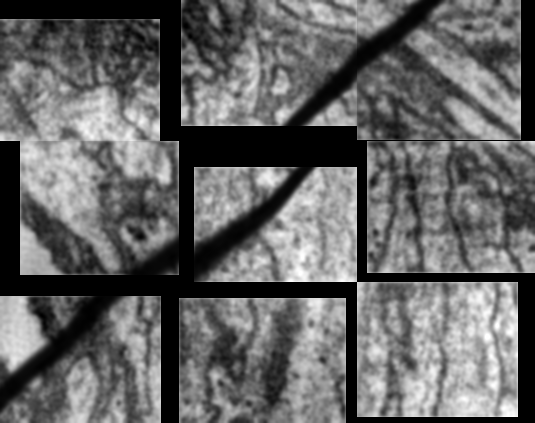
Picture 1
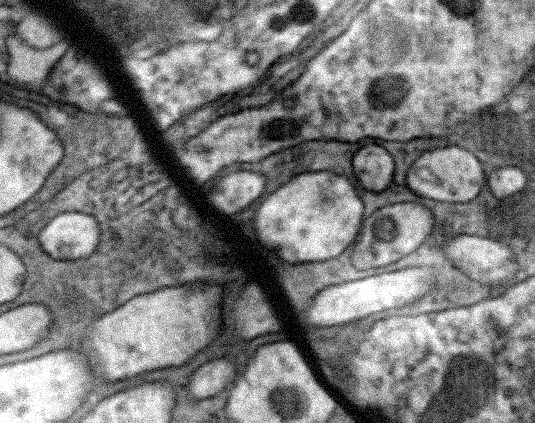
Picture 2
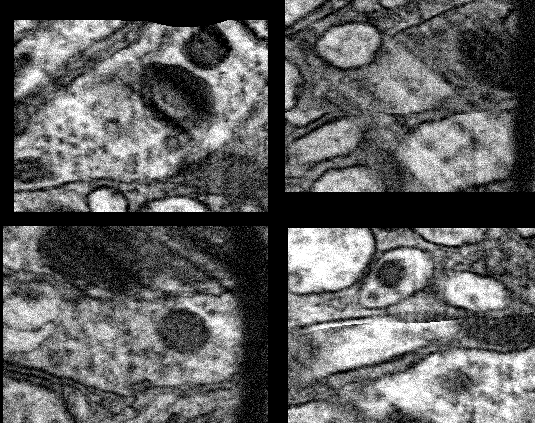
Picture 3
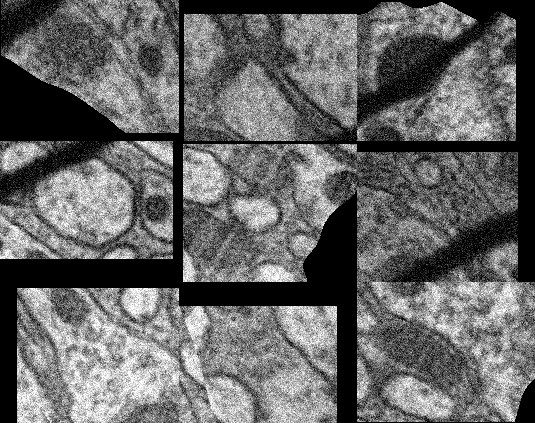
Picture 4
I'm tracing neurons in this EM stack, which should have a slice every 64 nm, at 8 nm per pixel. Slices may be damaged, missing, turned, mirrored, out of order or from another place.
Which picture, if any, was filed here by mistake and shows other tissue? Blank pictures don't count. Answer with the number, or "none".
1

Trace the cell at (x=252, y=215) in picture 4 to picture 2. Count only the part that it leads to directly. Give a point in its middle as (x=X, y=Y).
(x=507, y=182)

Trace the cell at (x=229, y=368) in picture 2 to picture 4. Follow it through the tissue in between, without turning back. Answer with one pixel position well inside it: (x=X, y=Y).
(x=256, y=22)

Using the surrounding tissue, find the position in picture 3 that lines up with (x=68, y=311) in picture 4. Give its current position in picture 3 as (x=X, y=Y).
(x=35, y=164)

